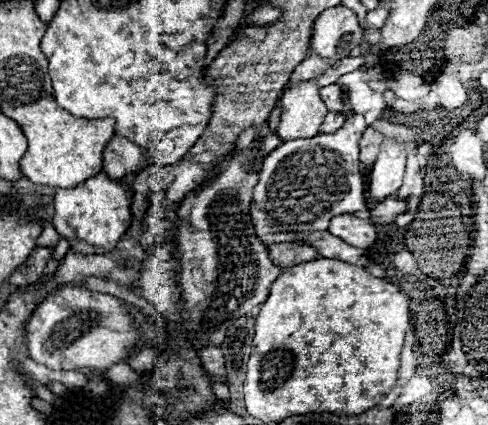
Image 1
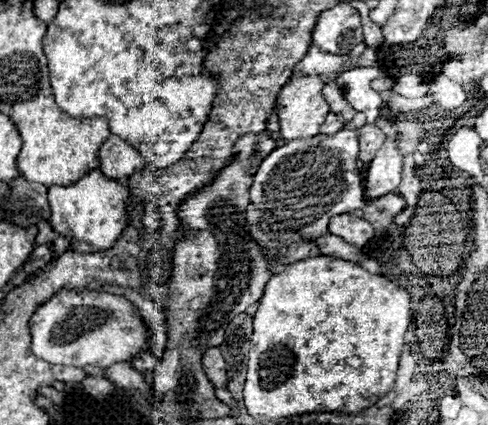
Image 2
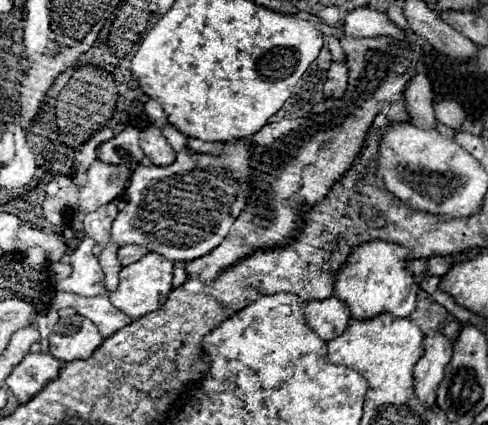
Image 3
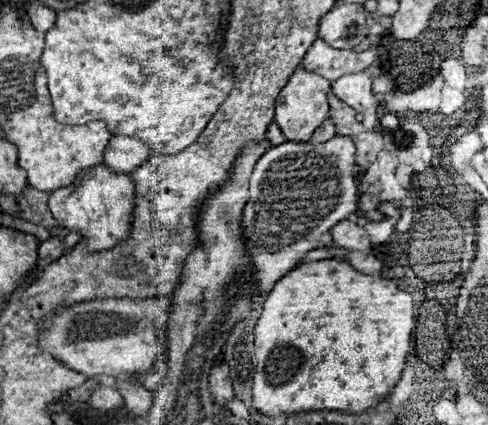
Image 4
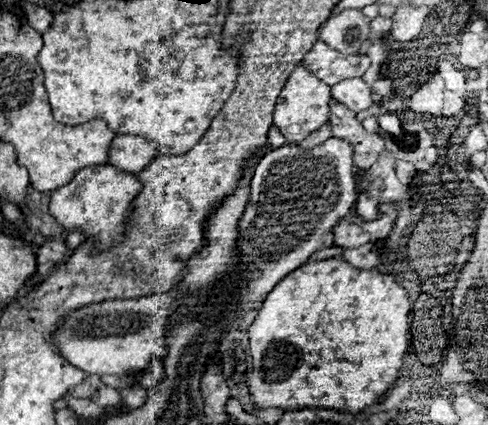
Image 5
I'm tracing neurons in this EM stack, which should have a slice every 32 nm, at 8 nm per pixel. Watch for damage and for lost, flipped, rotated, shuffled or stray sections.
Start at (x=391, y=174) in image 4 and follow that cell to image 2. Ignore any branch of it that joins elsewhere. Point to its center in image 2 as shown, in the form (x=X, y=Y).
(x=385, y=175)

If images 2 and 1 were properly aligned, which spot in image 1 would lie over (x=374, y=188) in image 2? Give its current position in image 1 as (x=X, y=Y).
(x=375, y=191)

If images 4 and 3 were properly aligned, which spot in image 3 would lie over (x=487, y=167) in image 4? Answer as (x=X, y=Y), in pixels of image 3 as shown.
(x=4, y=148)

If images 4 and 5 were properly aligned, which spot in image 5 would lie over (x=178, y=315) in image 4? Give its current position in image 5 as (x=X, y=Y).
(x=174, y=312)

